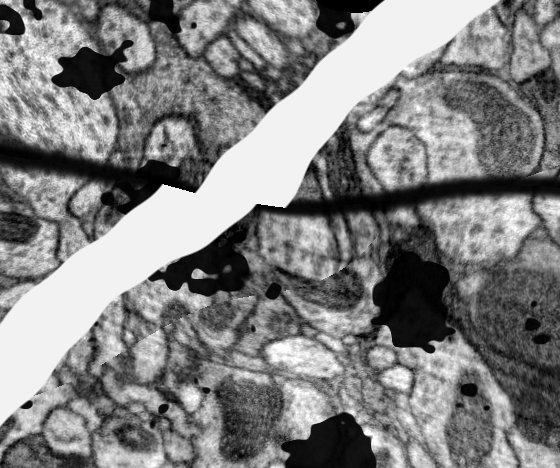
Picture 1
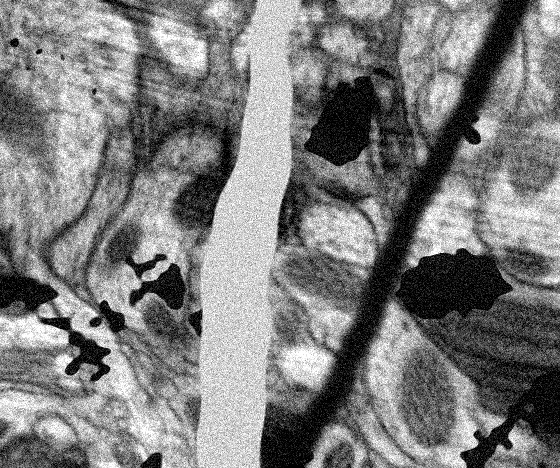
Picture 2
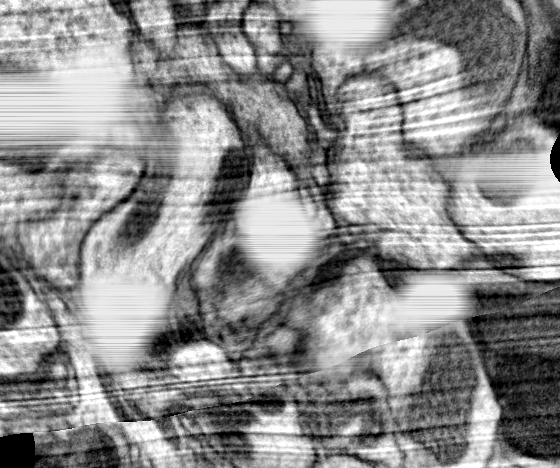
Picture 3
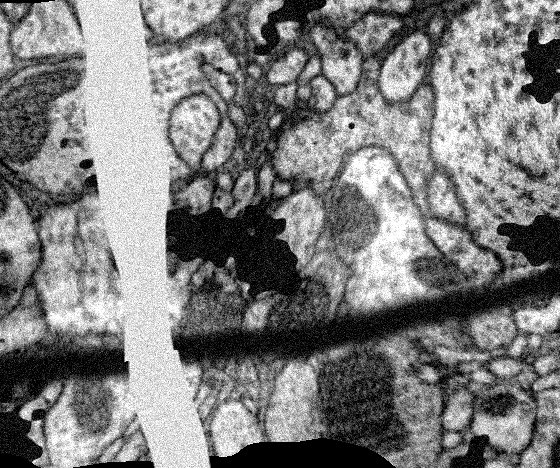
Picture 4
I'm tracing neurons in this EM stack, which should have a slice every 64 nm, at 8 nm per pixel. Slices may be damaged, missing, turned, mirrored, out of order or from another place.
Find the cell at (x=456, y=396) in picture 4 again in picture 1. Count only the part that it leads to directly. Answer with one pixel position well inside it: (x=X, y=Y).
(x=180, y=451)

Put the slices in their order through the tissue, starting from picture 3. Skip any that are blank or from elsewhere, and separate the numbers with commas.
3, 2, 1, 4

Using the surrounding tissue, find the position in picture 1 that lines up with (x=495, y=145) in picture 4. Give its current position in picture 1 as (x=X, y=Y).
(x=69, y=136)

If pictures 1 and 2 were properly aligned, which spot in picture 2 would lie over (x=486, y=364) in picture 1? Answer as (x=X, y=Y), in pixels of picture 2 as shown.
(x=445, y=357)

